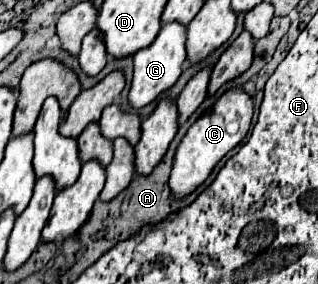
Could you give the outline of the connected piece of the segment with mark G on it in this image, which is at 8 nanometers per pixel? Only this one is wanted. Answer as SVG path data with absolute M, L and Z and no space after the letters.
M179 22L165 24L161 28L161 32L157 34L155 42L151 46L139 50L139 54L133 56L133 82L131 82L131 90L129 90L131 108L139 110L139 108L151 104L155 98L159 98L163 92L167 92L177 82L177 78L183 72L183 62L187 58L185 34L187 34L187 28L183 28Z

